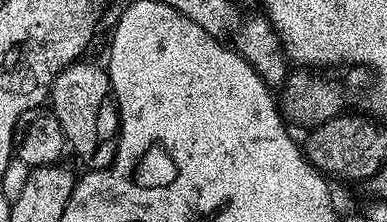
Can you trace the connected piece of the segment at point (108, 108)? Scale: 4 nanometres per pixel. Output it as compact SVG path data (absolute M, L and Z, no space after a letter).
M76 62L61 70L51 87L49 107L51 113L61 122L61 130L66 138L70 151L79 155L79 160L88 169L108 168L119 149L119 107L115 105L115 92L111 88L111 79L106 67L95 64Z

